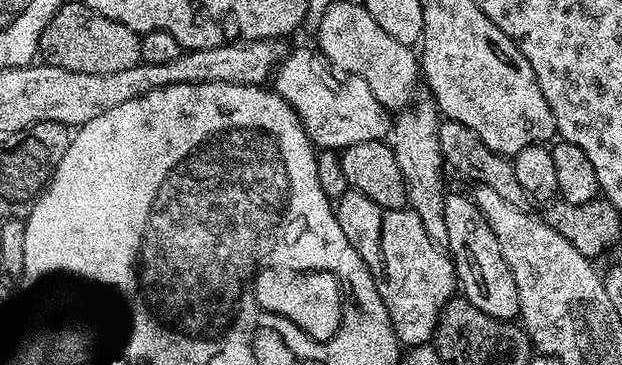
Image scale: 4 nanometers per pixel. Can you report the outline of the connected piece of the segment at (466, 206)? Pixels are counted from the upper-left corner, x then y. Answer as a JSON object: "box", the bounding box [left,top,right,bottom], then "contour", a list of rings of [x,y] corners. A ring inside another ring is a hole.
{"box":[443,191,520,321],"contour":[[[449,191],[445,198],[445,226],[443,235],[448,235],[447,251],[456,266],[456,278],[462,289],[463,299],[469,300],[482,314],[490,314],[490,318],[499,320],[515,321],[520,315],[520,299],[518,298],[518,286],[514,282],[512,268],[506,266],[506,258],[502,258],[502,246],[498,246],[498,238],[486,220],[482,210],[472,201],[471,195],[460,192]]]}

